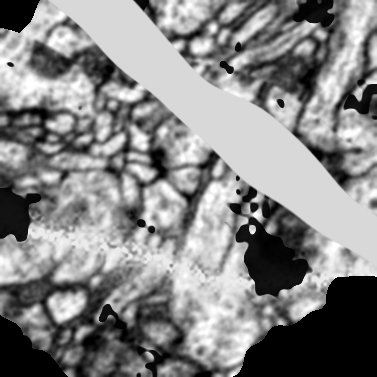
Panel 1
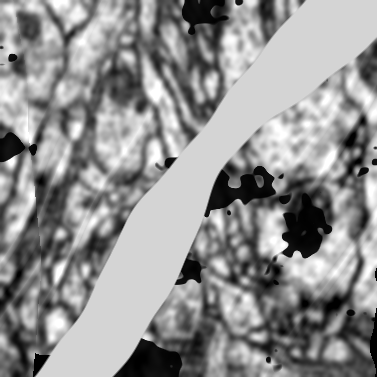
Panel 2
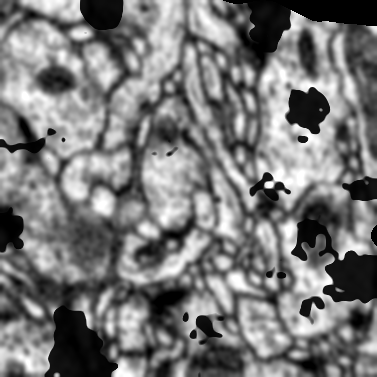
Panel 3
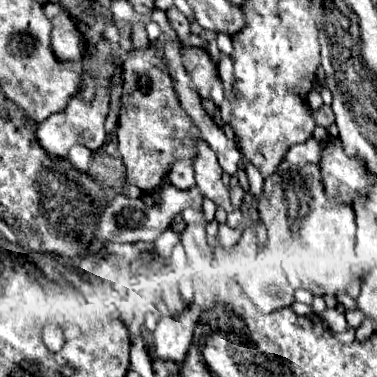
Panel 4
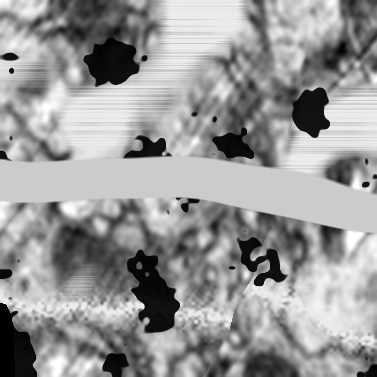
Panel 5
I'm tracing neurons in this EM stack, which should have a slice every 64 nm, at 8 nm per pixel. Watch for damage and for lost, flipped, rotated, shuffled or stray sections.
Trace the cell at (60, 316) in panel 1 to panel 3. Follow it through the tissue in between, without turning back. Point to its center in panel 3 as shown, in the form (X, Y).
(129, 373)

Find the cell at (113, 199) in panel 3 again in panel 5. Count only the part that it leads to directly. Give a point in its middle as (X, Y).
(103, 224)

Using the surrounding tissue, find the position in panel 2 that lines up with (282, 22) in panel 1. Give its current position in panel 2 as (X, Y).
(163, 54)

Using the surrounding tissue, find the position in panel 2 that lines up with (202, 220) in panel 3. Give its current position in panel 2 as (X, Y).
(149, 171)

